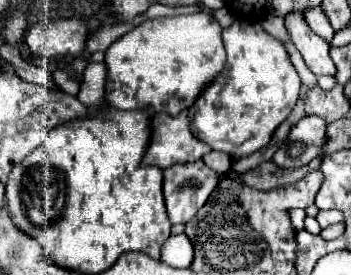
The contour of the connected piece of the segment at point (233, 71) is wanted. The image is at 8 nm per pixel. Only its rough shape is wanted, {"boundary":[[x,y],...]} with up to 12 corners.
{"boundary":[[238,18],[226,82],[190,108],[194,136],[242,158],[270,142],[302,84],[284,42]]}

